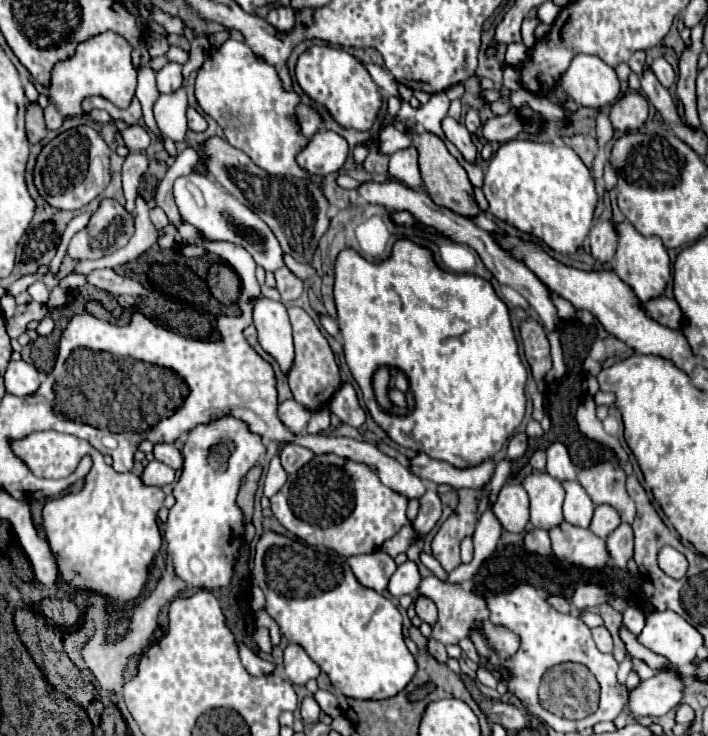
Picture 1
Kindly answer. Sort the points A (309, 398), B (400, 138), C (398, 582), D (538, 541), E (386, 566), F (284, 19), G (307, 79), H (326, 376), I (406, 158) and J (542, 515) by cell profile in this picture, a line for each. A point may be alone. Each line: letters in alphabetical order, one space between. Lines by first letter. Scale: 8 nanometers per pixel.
A H
B
C
D
E
F
G
I
J

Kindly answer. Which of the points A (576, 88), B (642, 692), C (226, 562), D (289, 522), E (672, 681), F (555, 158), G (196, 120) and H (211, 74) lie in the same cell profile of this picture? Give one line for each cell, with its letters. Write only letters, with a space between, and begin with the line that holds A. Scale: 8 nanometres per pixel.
A
B E
C
D
F
G
H

